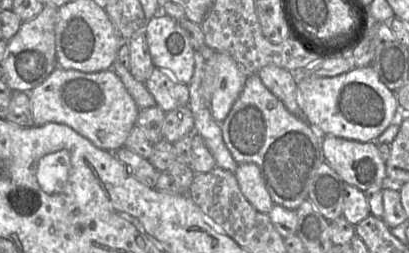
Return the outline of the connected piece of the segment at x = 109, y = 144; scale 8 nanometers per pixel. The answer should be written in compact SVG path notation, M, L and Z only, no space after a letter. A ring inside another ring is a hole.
M57 67L29 92L33 123L62 123L109 152L121 149L137 124L140 109L113 69L85 73Z

